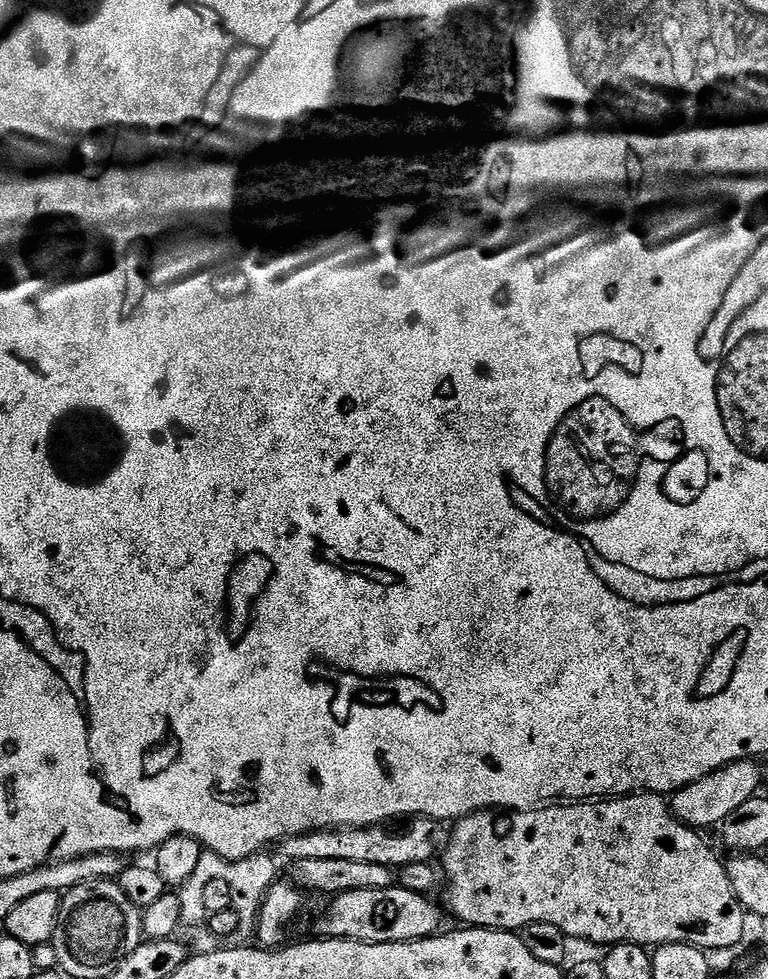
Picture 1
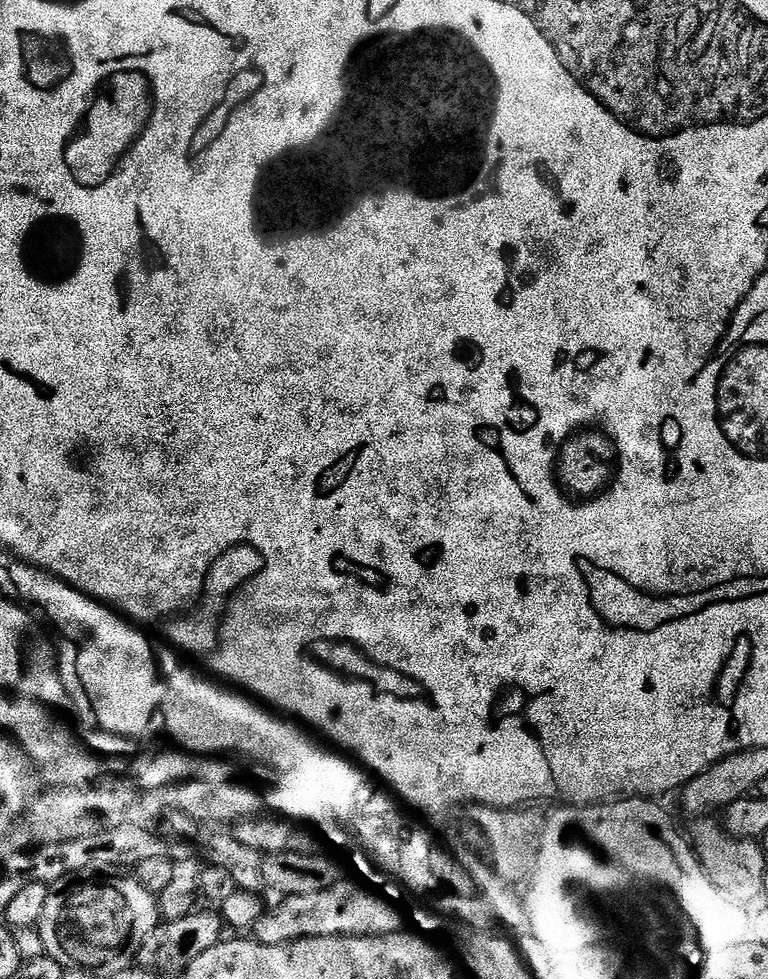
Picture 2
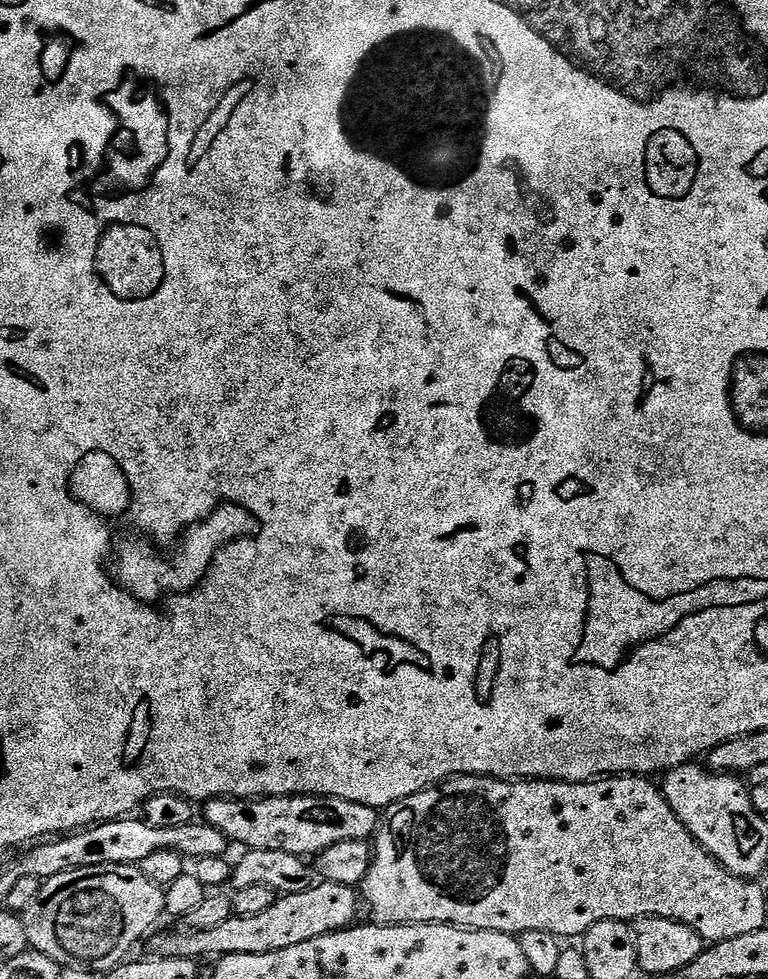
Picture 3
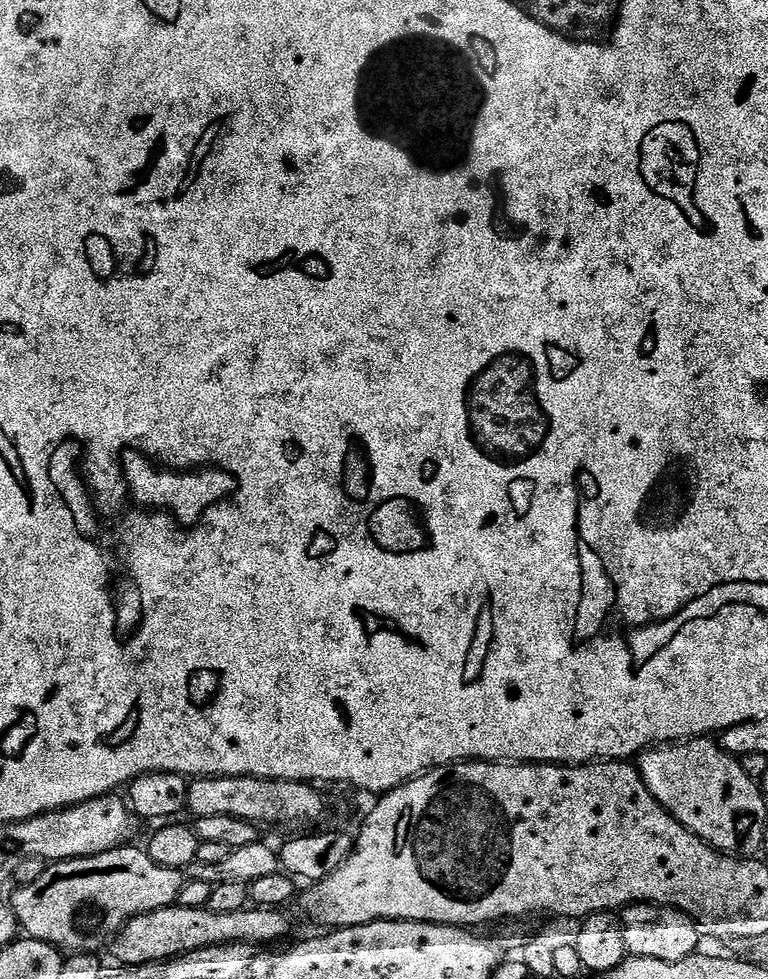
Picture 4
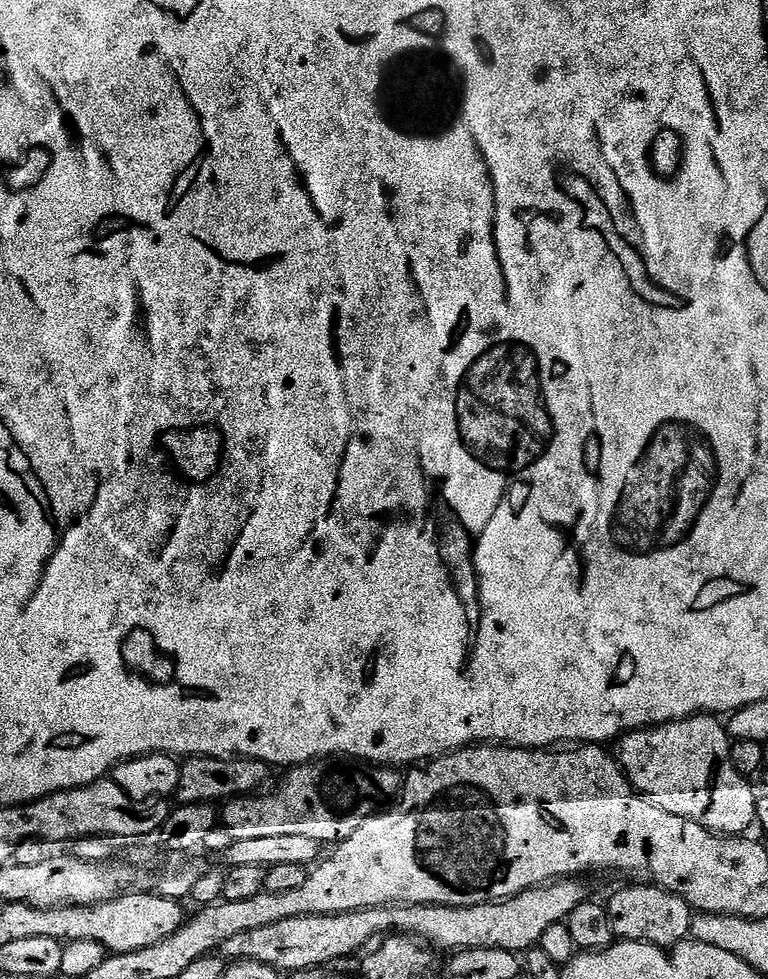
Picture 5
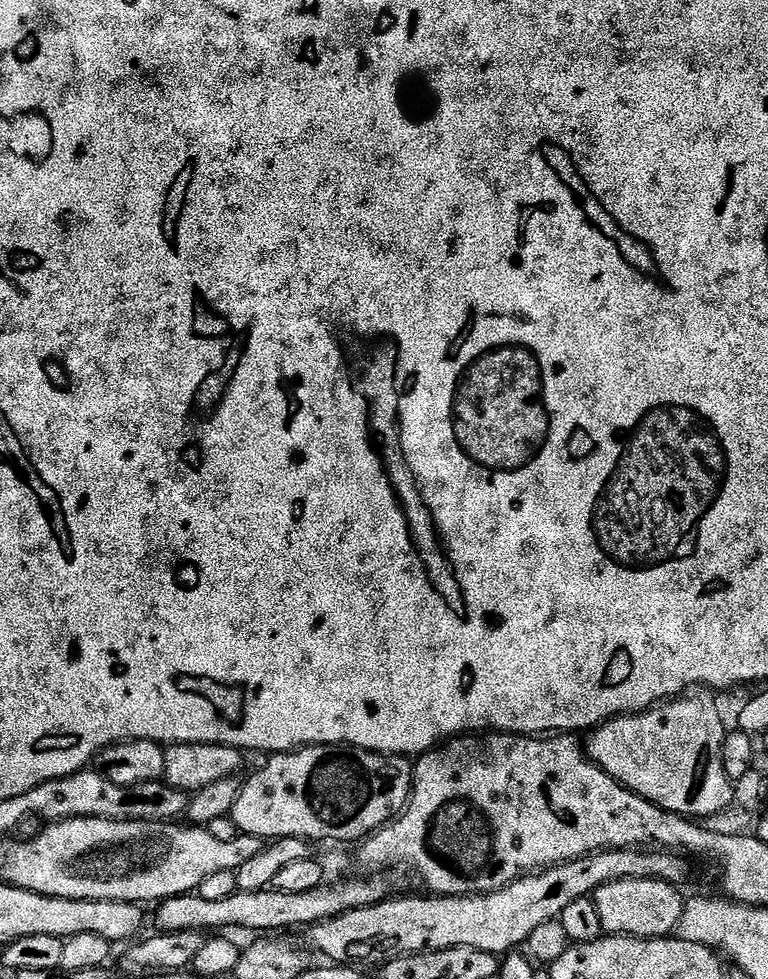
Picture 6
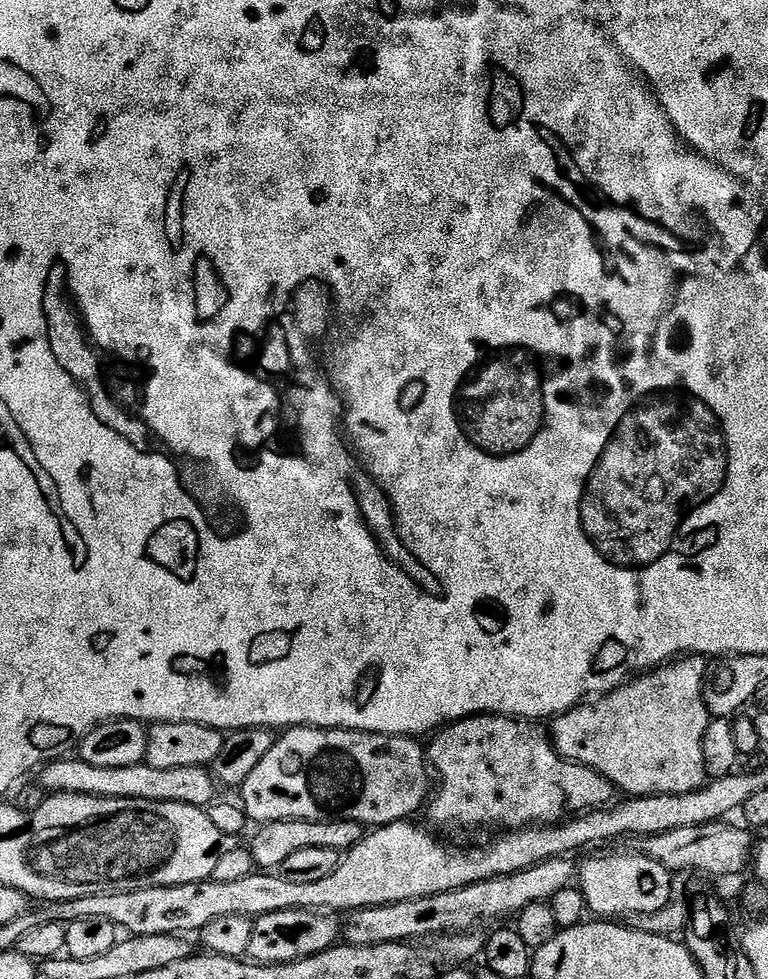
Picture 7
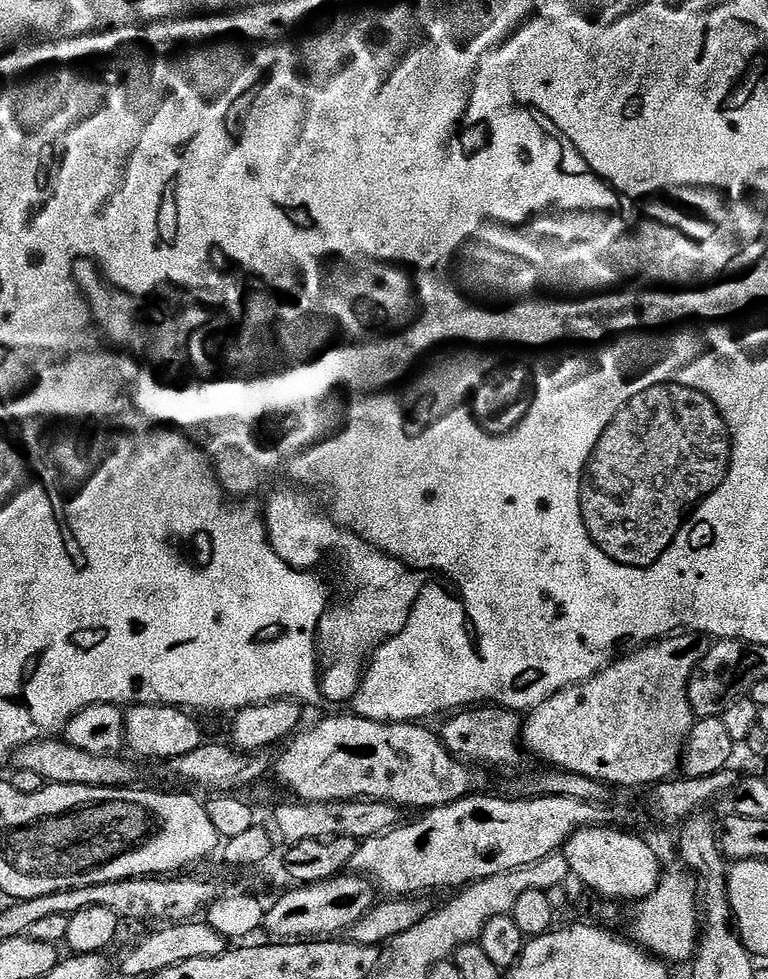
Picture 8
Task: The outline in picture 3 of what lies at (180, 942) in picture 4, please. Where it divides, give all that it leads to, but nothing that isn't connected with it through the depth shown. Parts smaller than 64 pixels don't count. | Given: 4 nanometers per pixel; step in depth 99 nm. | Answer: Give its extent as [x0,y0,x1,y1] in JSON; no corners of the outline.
[151,880,362,958]

